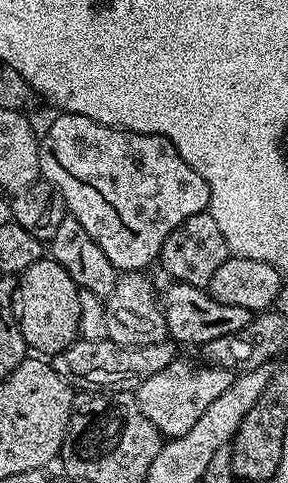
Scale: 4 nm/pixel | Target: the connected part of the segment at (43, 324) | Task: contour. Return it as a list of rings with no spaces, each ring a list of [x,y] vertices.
[[[44,259],[33,263],[17,281],[17,316],[25,343],[36,354],[54,355],[69,347],[79,337],[81,319],[80,288],[57,262]]]

